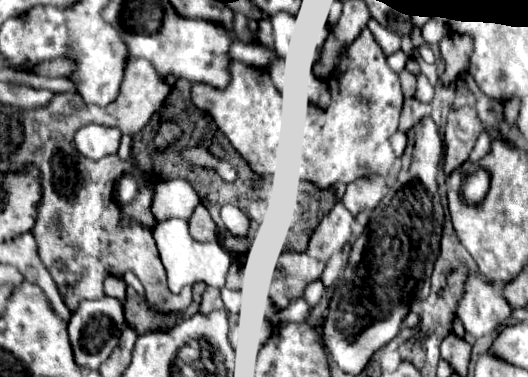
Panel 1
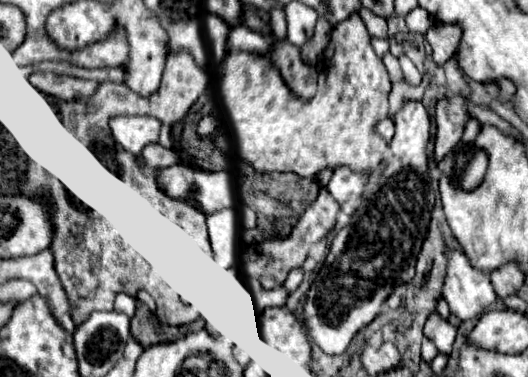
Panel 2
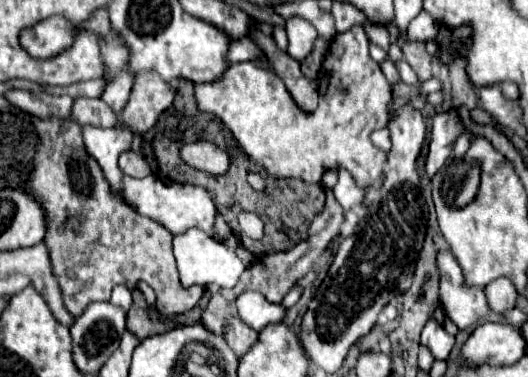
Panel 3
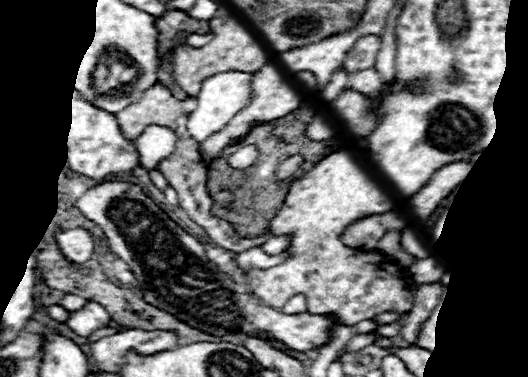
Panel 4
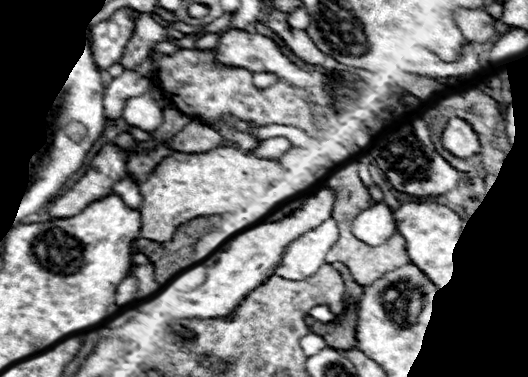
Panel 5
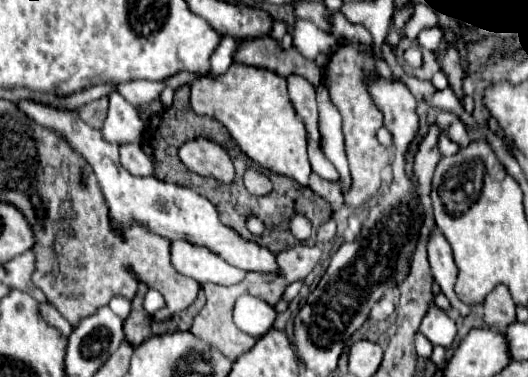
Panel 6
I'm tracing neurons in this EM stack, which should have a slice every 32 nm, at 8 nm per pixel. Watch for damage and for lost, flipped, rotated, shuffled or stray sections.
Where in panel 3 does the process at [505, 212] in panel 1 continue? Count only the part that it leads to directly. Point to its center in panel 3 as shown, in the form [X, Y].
[491, 237]

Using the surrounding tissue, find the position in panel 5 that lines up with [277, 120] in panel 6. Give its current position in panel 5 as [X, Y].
[209, 172]

